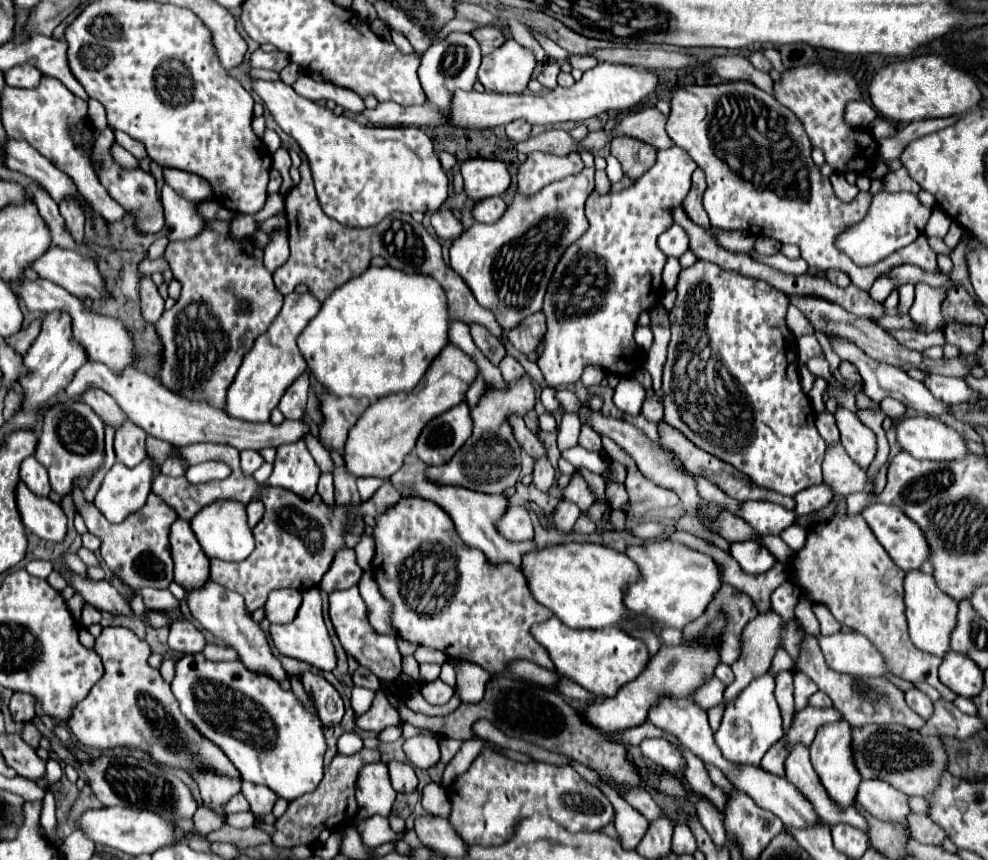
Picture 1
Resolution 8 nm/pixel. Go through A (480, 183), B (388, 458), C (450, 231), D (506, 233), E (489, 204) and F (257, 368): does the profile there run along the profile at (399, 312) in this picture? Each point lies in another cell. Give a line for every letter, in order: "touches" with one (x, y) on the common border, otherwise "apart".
A: apart
B: touches (418, 381)
C: apart
D: apart
E: apart
F: touches (300, 334)

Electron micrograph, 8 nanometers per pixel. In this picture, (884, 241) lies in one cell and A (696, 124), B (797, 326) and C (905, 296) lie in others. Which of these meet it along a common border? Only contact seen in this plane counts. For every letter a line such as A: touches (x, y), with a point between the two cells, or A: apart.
A: touches (875, 262)
B: apart
C: apart

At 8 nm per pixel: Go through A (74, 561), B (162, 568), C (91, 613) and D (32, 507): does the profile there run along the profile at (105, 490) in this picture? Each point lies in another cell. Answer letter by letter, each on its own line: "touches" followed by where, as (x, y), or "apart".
A: apart
B: touches (126, 517)
C: apart
D: apart

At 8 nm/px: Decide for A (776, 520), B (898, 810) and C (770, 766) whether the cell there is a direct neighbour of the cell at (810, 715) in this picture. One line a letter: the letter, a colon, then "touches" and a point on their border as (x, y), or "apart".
A: apart
B: apart
C: touches (786, 741)

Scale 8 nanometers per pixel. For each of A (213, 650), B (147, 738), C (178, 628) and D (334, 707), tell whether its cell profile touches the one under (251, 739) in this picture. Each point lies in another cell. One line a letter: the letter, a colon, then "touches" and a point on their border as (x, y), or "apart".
A: touches (217, 661)
B: touches (203, 734)
C: touches (191, 653)
D: touches (319, 718)

